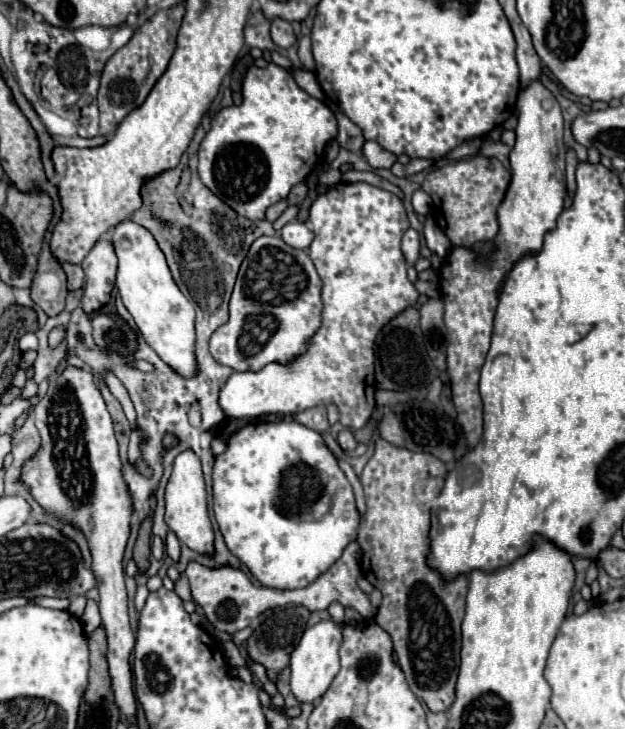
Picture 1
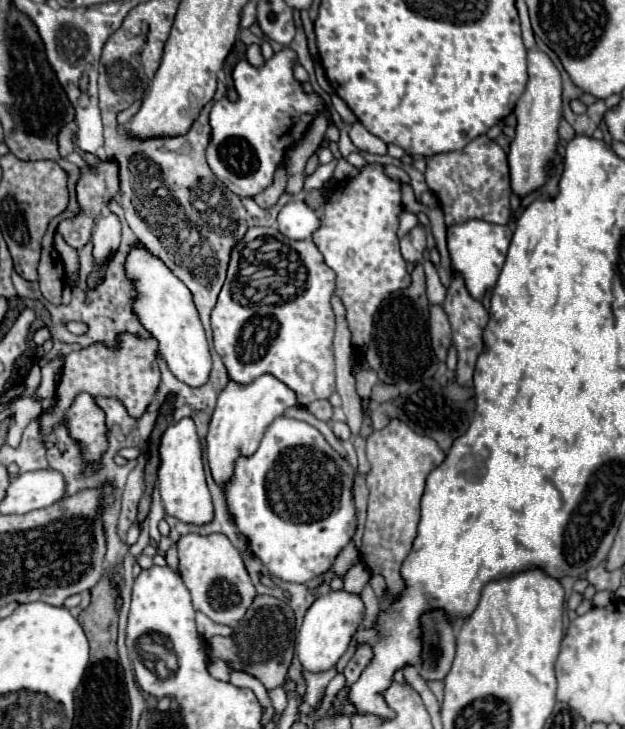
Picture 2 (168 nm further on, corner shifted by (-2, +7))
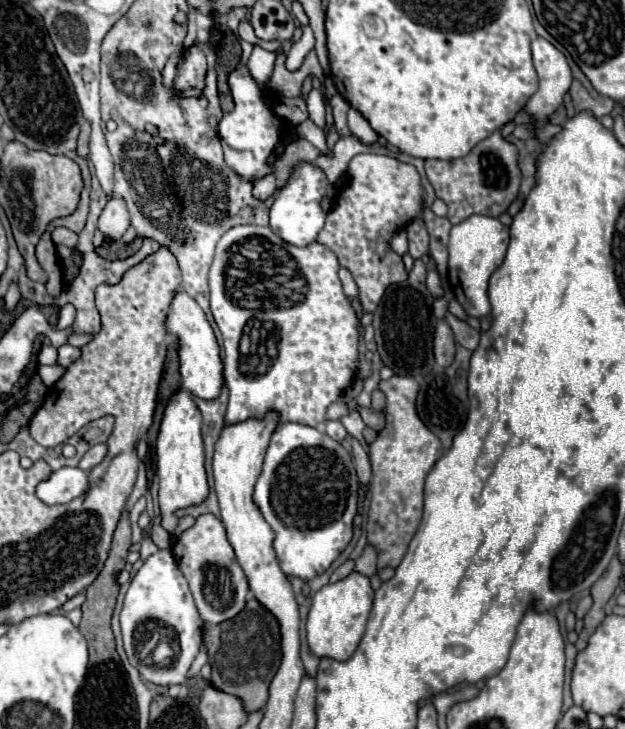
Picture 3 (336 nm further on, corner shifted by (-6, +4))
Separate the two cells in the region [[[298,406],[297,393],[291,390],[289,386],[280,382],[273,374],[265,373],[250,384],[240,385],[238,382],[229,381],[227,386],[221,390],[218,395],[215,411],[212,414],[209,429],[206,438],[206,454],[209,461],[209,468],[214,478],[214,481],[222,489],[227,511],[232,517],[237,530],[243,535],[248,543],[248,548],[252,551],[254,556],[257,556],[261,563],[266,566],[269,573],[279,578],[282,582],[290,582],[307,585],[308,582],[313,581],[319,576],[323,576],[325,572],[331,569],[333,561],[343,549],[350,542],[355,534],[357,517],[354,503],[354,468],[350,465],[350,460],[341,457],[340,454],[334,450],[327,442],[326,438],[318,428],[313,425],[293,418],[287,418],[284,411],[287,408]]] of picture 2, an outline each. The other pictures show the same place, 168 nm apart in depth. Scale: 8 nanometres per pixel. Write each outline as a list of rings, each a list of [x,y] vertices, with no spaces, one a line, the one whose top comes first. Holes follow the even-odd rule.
[[[270,373],[262,374],[262,376],[255,378],[254,381],[246,385],[229,381],[227,386],[221,390],[216,401],[215,411],[209,423],[205,449],[212,477],[221,489],[224,488],[225,482],[233,474],[235,460],[239,456],[250,456],[250,454],[254,454],[257,451],[259,443],[261,443],[261,439],[263,439],[265,430],[271,425],[271,422],[274,422],[275,418],[284,415],[284,411],[287,408],[294,406],[298,406],[297,393]]]
[[[285,415],[275,418],[274,422],[267,427],[261,439],[261,443],[257,447],[257,451],[250,456],[239,456],[234,463],[234,470],[231,478],[227,480],[222,488],[223,496],[227,506],[227,511],[232,517],[237,530],[243,535],[248,543],[248,548],[252,551],[254,556],[257,556],[261,563],[266,566],[269,573],[279,578],[282,582],[290,582],[307,585],[308,582],[313,581],[319,576],[323,576],[325,572],[331,569],[333,561],[339,554],[339,551],[343,549],[350,542],[351,538],[355,534],[357,517],[356,508],[354,503],[354,468],[350,465],[350,460],[341,457],[340,454],[334,450],[327,442],[326,438],[318,428],[314,428],[313,425],[293,418],[287,418]]]

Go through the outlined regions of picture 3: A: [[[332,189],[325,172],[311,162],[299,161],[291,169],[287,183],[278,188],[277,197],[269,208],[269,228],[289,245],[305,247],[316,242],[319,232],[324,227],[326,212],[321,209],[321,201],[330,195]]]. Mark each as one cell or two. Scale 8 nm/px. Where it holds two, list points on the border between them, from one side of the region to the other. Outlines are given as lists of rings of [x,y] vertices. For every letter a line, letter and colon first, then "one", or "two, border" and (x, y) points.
A: one

